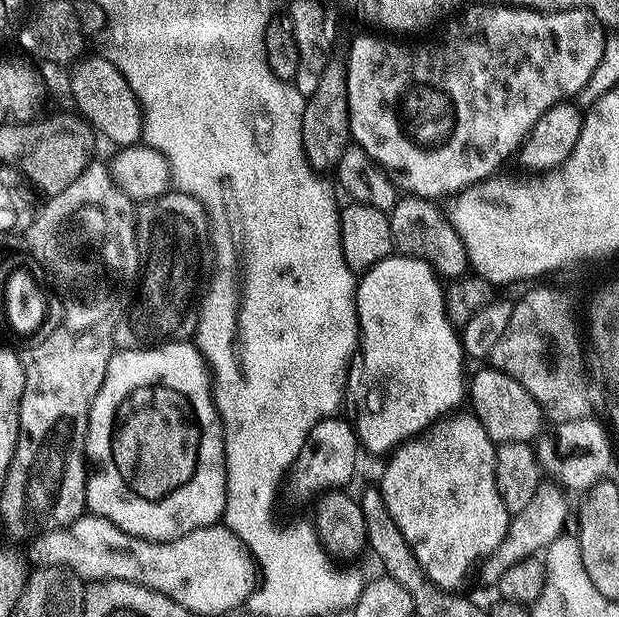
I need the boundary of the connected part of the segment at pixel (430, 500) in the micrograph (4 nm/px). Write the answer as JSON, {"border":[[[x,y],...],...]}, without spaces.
{"border":[[[454,413],[449,417],[439,419],[429,431],[395,448],[389,458],[385,460],[385,462],[387,461],[386,468],[382,471],[382,483],[380,482],[384,505],[388,507],[388,511],[392,515],[392,520],[396,521],[397,528],[400,529],[404,535],[404,540],[411,547],[416,561],[419,562],[430,581],[440,590],[447,592],[457,592],[460,588],[458,586],[469,577],[470,570],[474,566],[475,570],[479,564],[485,561],[497,549],[500,541],[504,541],[506,530],[512,518],[512,512],[504,505],[504,501],[500,501],[500,493],[496,489],[496,473],[494,472],[494,452],[496,450],[496,444],[490,440],[488,433],[484,433],[484,425],[480,425],[480,421],[473,413],[465,413],[466,415],[458,414],[462,413]]]}

